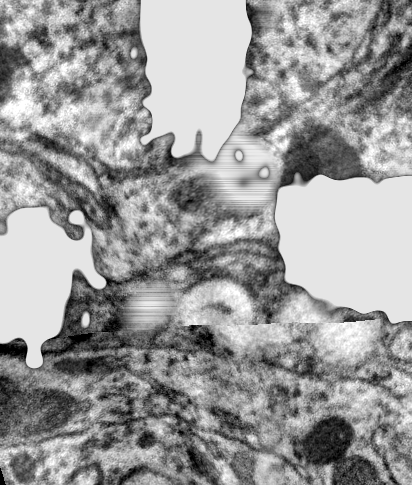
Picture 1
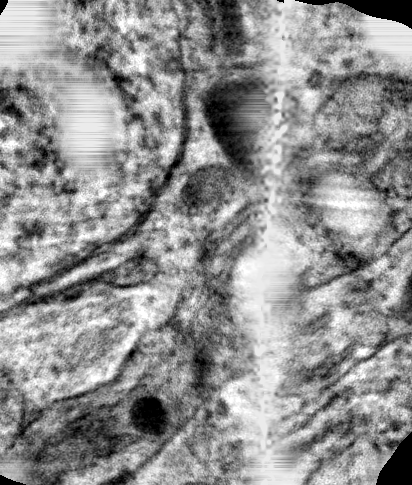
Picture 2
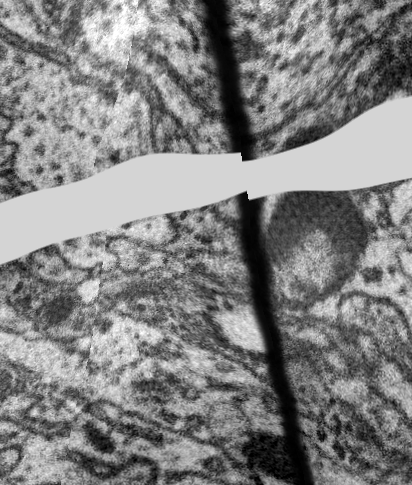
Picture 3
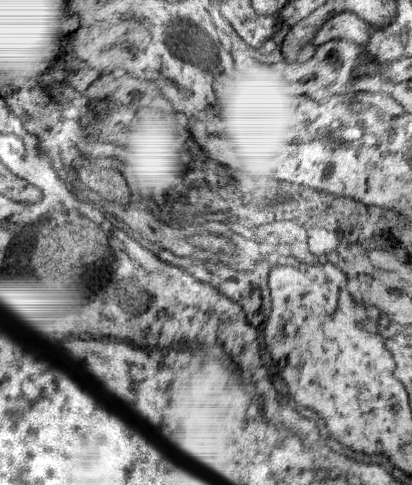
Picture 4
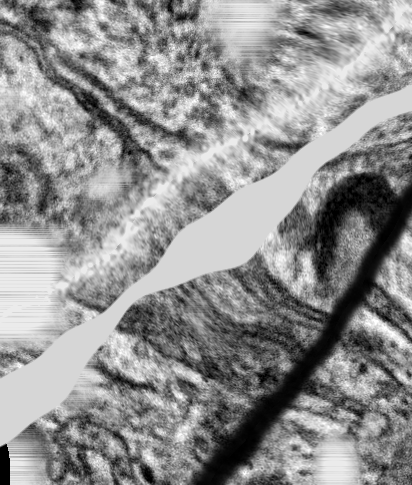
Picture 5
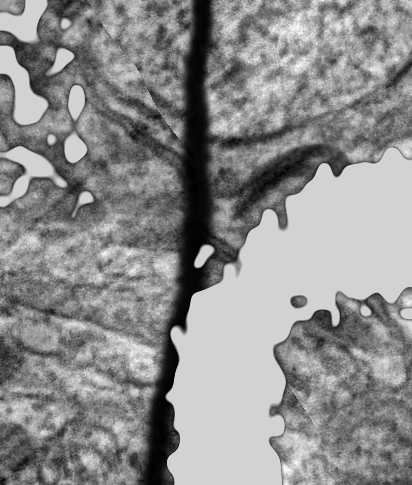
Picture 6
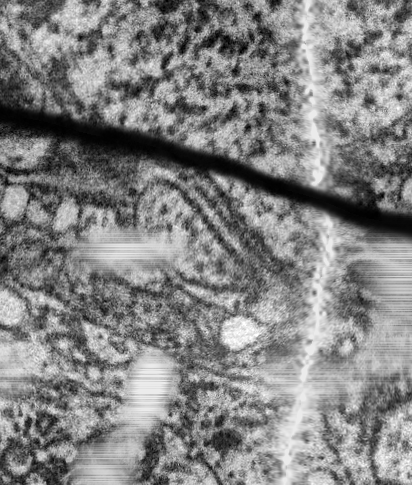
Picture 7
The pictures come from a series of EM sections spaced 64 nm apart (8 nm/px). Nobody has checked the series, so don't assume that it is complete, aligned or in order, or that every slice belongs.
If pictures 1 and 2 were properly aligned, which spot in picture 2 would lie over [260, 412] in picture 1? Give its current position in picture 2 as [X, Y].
[350, 326]

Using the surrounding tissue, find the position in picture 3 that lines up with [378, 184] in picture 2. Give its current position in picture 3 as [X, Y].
[334, 393]

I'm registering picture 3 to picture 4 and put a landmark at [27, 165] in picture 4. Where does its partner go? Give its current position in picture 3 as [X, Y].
[365, 343]

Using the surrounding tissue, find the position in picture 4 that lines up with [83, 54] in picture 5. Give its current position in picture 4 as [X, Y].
[275, 450]

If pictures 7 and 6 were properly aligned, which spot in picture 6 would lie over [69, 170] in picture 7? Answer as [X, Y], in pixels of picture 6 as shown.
[89, 215]

